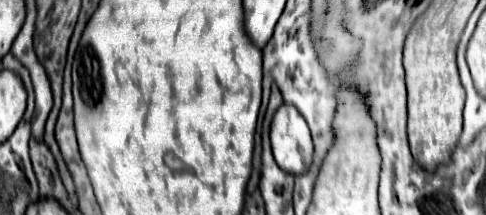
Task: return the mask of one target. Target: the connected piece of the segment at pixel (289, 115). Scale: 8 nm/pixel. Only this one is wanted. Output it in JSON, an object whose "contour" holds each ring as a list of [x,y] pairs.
{"contour":[[[282,103],[270,125],[270,141],[276,163],[294,175],[306,171],[312,163],[312,137],[300,111]]]}

